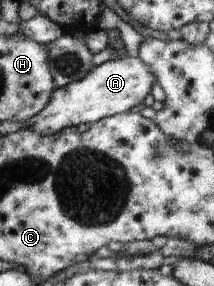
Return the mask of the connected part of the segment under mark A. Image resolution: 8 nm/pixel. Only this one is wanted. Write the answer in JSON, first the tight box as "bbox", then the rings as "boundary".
{"bbox":[27,55,157,136],"boundary":[[[124,55],[119,60],[105,61],[100,65],[96,65],[91,70],[75,82],[67,84],[67,86],[59,87],[53,90],[47,106],[27,120],[29,124],[29,130],[31,132],[37,132],[41,136],[51,136],[51,134],[57,134],[58,132],[70,130],[74,126],[79,124],[93,124],[102,118],[107,118],[113,115],[126,113],[134,106],[141,104],[145,100],[145,96],[151,92],[151,88],[157,84],[157,78],[153,76],[151,68],[147,66],[139,57],[131,58],[131,56]]]}

